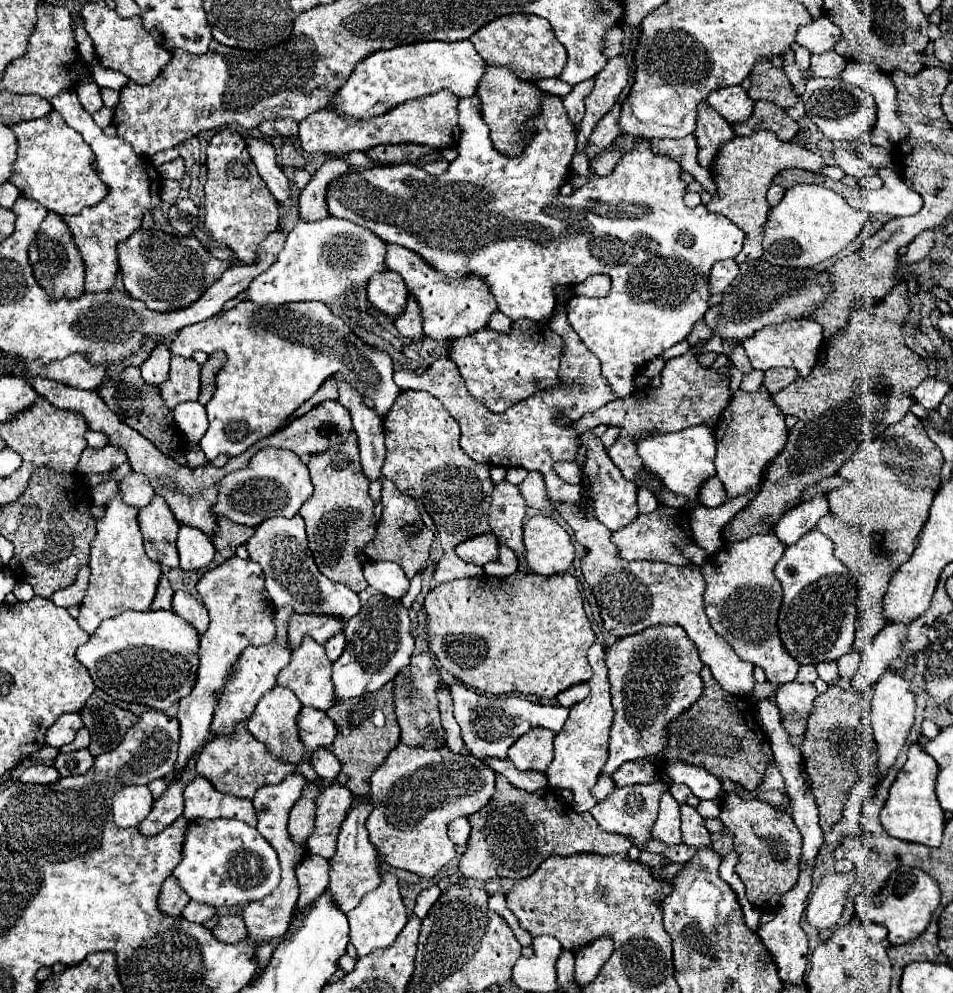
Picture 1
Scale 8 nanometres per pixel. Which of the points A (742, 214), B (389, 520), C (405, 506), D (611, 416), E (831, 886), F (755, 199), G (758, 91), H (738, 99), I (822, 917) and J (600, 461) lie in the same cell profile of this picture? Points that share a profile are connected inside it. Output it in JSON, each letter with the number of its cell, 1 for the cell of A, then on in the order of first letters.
{"A":1,"B":2,"C":2,"D":3,"E":4,"F":1,"G":5,"H":6,"I":4,"J":7}

